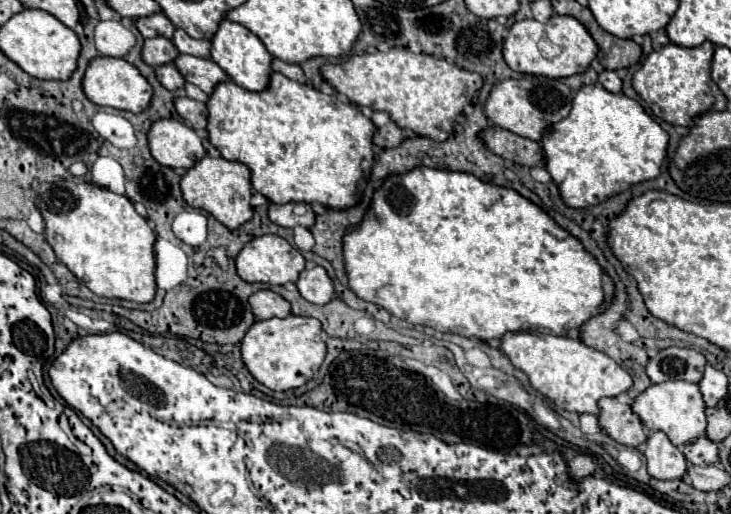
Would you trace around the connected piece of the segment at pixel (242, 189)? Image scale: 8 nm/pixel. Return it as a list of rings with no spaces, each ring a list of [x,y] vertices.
[[[204,155],[194,163],[192,169],[188,169],[182,175],[180,181],[182,197],[184,201],[194,207],[194,209],[204,209],[210,215],[214,215],[222,225],[228,229],[236,229],[242,223],[252,219],[252,207],[250,207],[250,197],[252,197],[252,185],[250,185],[250,171],[246,165],[238,161],[226,161],[222,157],[210,157]]]

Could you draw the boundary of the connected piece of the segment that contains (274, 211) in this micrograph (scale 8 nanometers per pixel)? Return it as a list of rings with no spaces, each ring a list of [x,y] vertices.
[[[270,203],[268,205],[268,217],[272,223],[280,225],[280,227],[296,227],[296,225],[302,225],[302,227],[312,227],[314,225],[314,211],[308,203],[284,203],[284,205],[276,205],[276,203]]]

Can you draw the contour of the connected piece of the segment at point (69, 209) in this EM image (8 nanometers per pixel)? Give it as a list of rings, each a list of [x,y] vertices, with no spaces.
[[[70,177],[46,189],[38,199],[38,209],[46,223],[46,241],[56,257],[96,295],[108,299],[126,299],[134,303],[150,303],[156,293],[154,283],[154,231],[144,217],[134,211],[128,197],[116,195],[80,177]]]

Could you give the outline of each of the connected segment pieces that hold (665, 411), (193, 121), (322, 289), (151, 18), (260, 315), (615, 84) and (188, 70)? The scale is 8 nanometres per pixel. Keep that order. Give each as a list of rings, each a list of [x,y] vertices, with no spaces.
[[[664,381],[664,383],[650,385],[632,403],[632,411],[640,417],[640,421],[650,431],[664,431],[676,447],[692,443],[704,435],[704,431],[706,431],[704,409],[706,409],[706,405],[702,401],[702,393],[700,393],[698,385],[686,383],[686,381]]]
[[[178,97],[174,99],[176,113],[192,127],[192,129],[204,129],[206,127],[206,105],[202,101],[194,101],[190,97]]]
[[[308,267],[300,273],[298,281],[296,281],[296,287],[300,291],[300,295],[310,301],[310,303],[316,303],[316,305],[324,305],[328,303],[332,297],[334,297],[334,285],[332,285],[332,279],[328,277],[326,269],[324,267]]]
[[[154,13],[154,15],[148,15],[148,17],[140,17],[134,21],[136,29],[140,31],[142,37],[166,37],[170,39],[172,33],[174,33],[174,25],[170,23],[170,19],[162,13]]]
[[[258,291],[250,297],[252,313],[256,319],[272,319],[272,317],[288,317],[290,303],[282,299],[274,291]]]
[[[602,71],[600,75],[598,75],[598,83],[604,87],[604,89],[608,89],[610,93],[620,93],[622,91],[622,81],[620,81],[620,77],[614,73],[614,71]]]
[[[178,55],[174,59],[174,67],[184,75],[188,83],[198,85],[206,95],[210,95],[218,83],[228,79],[228,75],[214,61],[194,55]]]

